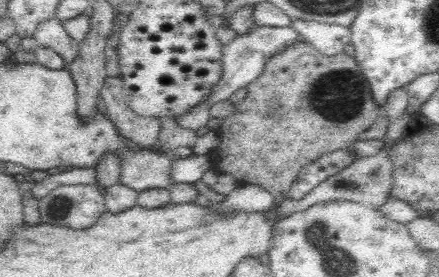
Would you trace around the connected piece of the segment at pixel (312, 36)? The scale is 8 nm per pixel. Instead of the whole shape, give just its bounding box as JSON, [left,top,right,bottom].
[292,19,352,57]

